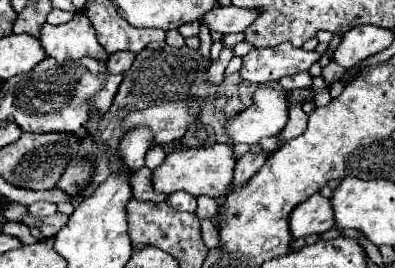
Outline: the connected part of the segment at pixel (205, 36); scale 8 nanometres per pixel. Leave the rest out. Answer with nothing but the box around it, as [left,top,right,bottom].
[199,24,212,64]

